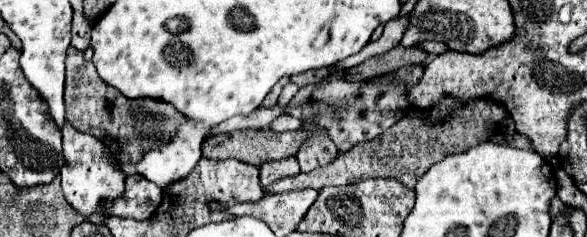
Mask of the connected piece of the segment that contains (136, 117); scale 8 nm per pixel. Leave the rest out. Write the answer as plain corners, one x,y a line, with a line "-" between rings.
69,46
67,48
67,82
65,82
65,104
67,104
67,122
79,130
93,134
99,140
105,142
117,142
117,158
123,162
135,164
135,160
141,160
145,152
151,148
159,148
161,144
171,142
177,128
187,122
187,116
183,116
175,106
169,102
153,100
153,98
127,98
119,90
103,84
99,78
95,66
91,60
83,58
83,52

